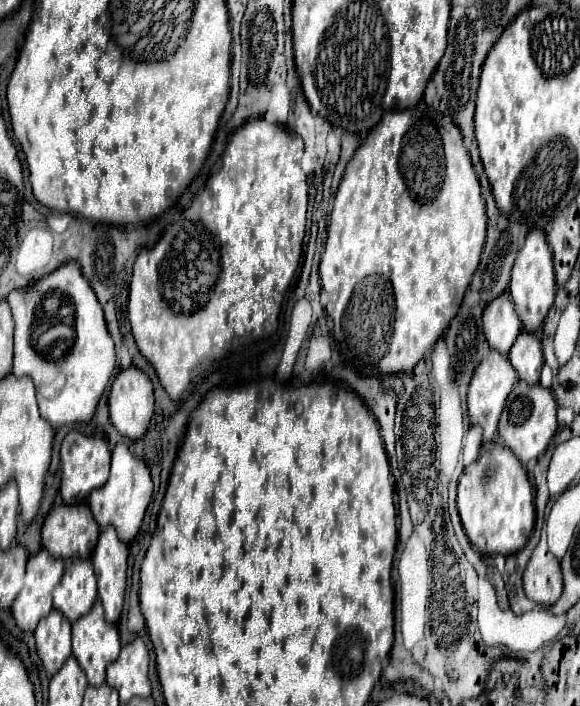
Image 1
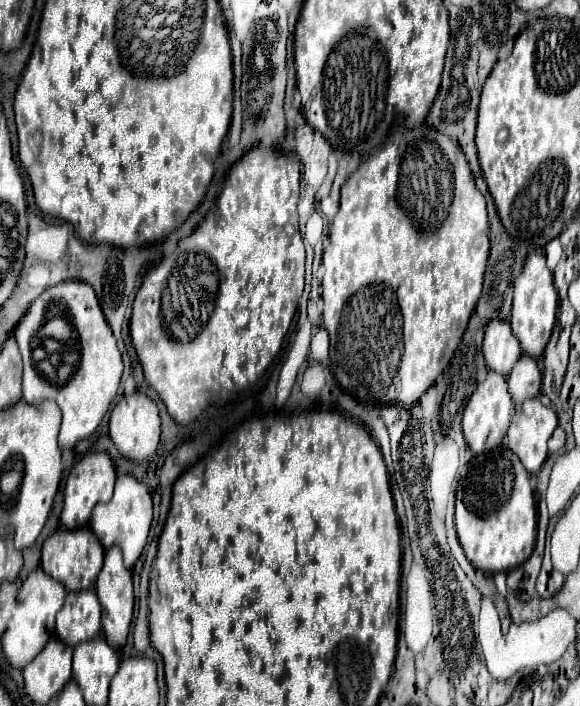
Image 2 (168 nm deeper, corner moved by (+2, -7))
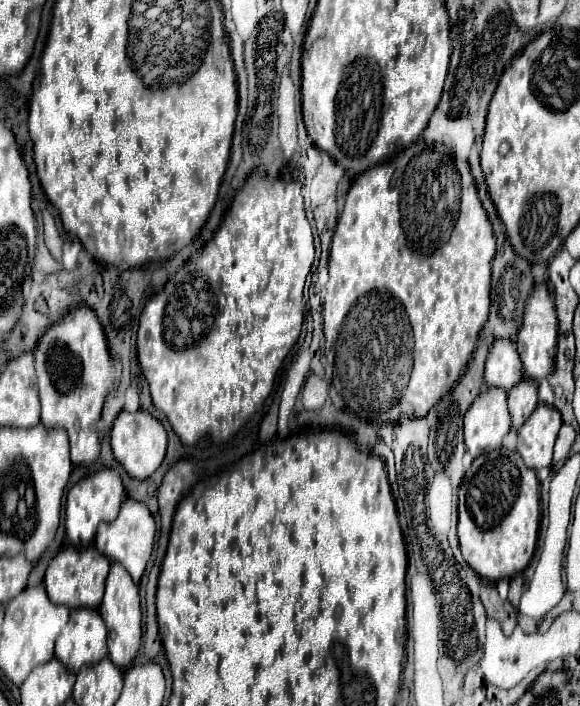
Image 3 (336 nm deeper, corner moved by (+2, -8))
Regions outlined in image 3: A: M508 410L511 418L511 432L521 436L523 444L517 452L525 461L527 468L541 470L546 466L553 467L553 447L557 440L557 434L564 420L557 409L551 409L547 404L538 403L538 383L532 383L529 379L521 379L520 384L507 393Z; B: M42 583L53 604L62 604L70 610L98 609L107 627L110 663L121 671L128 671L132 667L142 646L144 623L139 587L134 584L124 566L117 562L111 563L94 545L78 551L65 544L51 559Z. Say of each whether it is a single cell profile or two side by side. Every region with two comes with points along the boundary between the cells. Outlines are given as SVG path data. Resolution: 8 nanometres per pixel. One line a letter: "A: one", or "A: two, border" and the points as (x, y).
A: two, border (538, 403), (527, 418), (516, 433)
B: two, border (111, 563), (105, 586), (98, 609)

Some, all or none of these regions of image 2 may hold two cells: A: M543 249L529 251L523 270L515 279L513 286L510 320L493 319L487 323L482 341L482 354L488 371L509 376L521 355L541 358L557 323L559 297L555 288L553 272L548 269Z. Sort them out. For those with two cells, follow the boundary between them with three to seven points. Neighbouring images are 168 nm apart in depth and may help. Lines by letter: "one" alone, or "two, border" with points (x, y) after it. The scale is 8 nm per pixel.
A: two, border (508, 320), (507, 322), (512, 334), (518, 340), (524, 354)

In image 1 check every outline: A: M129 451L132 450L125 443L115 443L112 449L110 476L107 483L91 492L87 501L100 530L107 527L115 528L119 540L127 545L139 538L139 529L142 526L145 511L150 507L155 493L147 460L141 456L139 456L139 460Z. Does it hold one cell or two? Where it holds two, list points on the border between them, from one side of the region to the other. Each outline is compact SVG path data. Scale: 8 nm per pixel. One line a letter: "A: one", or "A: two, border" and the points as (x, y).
A: one

